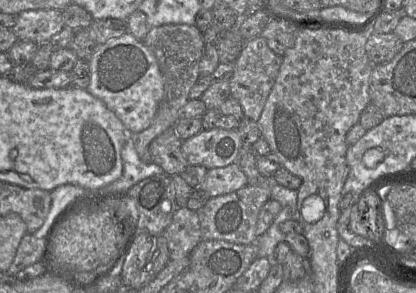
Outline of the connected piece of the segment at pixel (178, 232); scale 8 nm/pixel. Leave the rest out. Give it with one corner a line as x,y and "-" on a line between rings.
187,206
179,207
163,235
168,242
170,260
190,256
193,249
202,241
198,213

